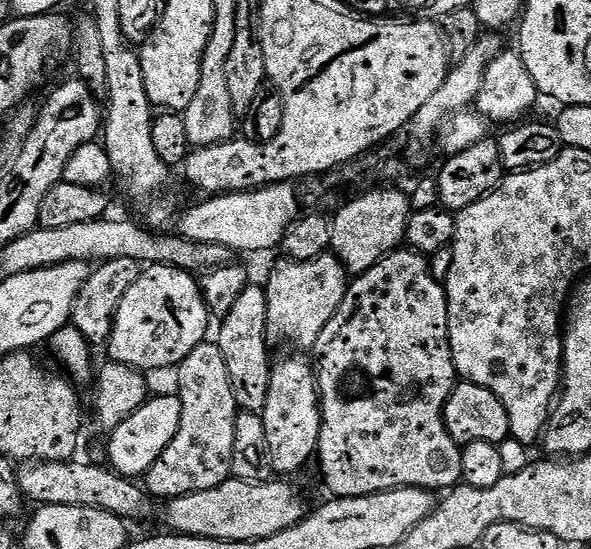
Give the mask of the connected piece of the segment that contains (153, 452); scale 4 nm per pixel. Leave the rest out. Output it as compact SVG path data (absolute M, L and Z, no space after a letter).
M179 394L149 398L148 402L138 409L138 413L130 413L130 417L126 417L126 421L122 421L122 425L118 425L118 429L114 429L107 436L107 466L130 480L139 480L151 469L154 461L158 461L158 457L166 453L166 445L174 441L174 433L178 433L181 421L182 401Z

